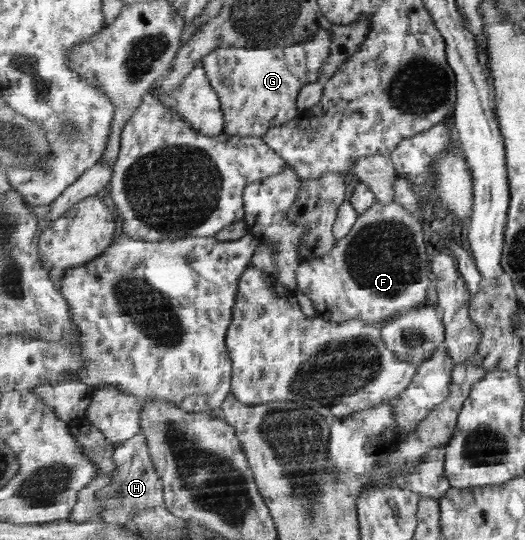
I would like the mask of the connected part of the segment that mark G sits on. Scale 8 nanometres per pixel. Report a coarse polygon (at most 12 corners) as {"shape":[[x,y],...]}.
{"shape":[[330,28],[284,48],[223,44],[204,68],[225,132],[296,119],[322,78]]}

